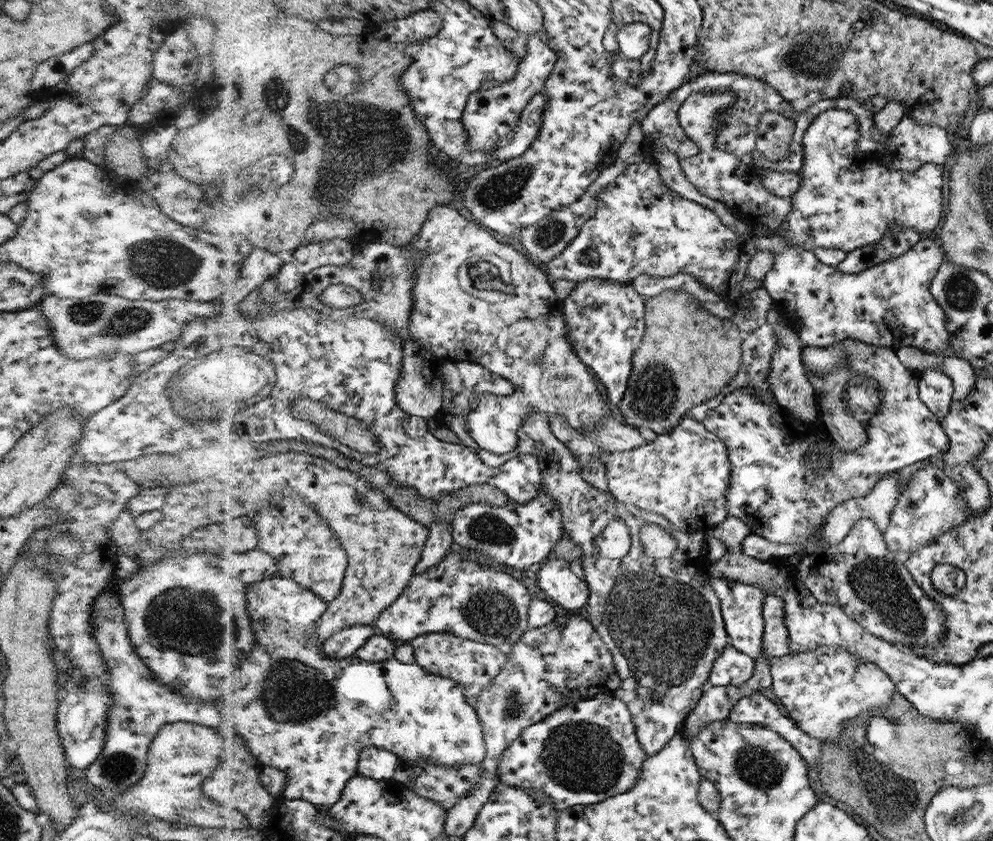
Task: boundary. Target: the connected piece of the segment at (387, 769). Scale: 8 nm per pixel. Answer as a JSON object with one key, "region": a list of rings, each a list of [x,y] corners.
{"region":[[[367,747],[359,764],[360,774],[376,780],[394,779],[402,758],[383,747]]]}

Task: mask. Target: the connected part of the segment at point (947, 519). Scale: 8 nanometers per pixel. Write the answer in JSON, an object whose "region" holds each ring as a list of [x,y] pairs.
{"region":[[[927,466],[925,469],[919,469],[906,480],[907,486],[903,490],[898,505],[892,509],[890,524],[883,532],[883,539],[890,551],[903,550],[912,554],[926,546],[929,542],[934,541],[947,530],[952,530],[962,525],[971,515],[971,509],[966,504],[966,498],[962,496],[959,486],[949,477],[947,471],[936,466]]]}

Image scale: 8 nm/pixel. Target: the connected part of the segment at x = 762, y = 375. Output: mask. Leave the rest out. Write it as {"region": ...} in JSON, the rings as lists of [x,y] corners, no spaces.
{"region":[[[760,321],[759,328],[755,333],[744,334],[742,344],[742,353],[740,367],[737,370],[737,374],[728,382],[728,385],[724,389],[720,390],[719,395],[714,399],[708,400],[706,403],[700,404],[698,407],[692,409],[689,413],[691,418],[696,419],[698,422],[703,423],[706,420],[707,412],[718,407],[722,400],[734,392],[734,390],[750,390],[750,394],[760,400],[762,404],[776,404],[776,397],[770,389],[770,383],[768,383],[768,374],[770,374],[770,362],[773,355],[773,350],[777,347],[777,334],[775,330],[771,328],[767,321]]]}

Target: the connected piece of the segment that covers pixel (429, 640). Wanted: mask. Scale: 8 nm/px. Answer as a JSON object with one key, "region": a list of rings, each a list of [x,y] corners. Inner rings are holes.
{"region":[[[454,633],[423,634],[410,644],[415,647],[418,662],[432,674],[456,679],[467,688],[467,701],[472,703],[475,710],[478,695],[498,676],[510,656],[500,650],[500,646],[474,642]]]}

